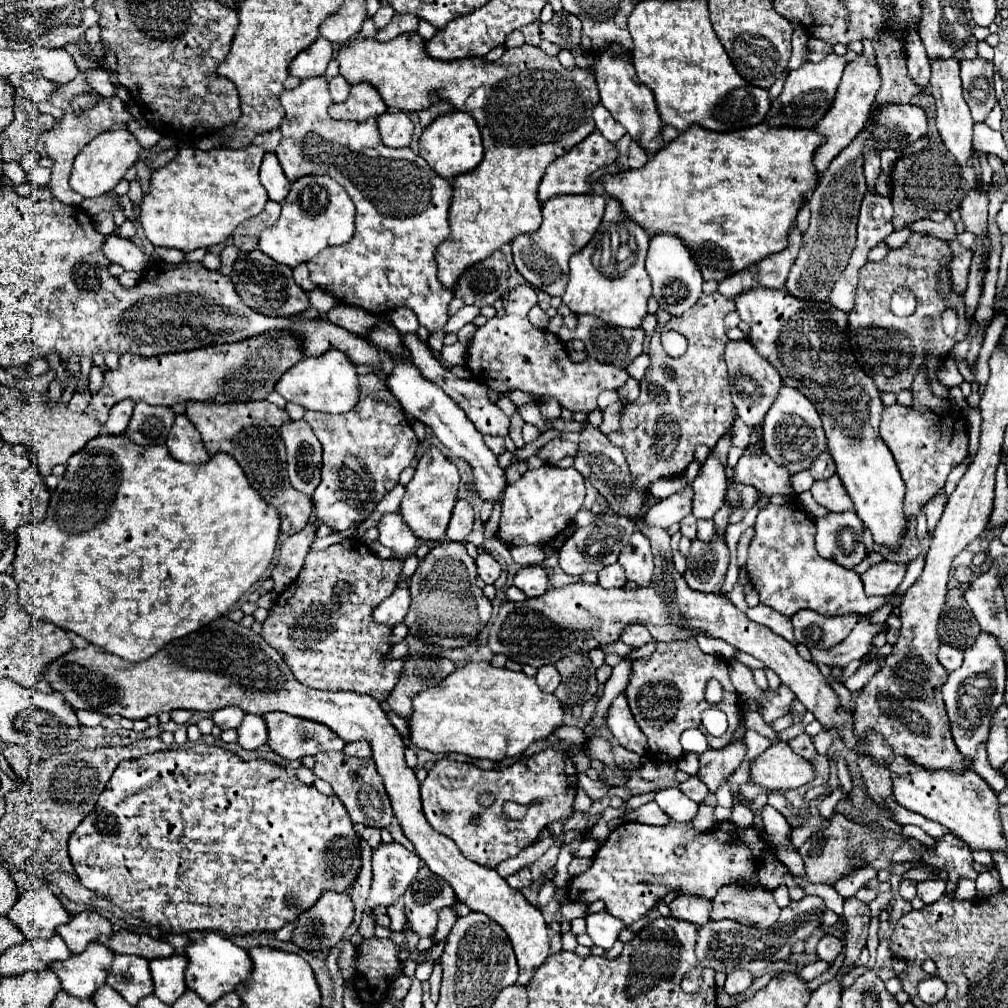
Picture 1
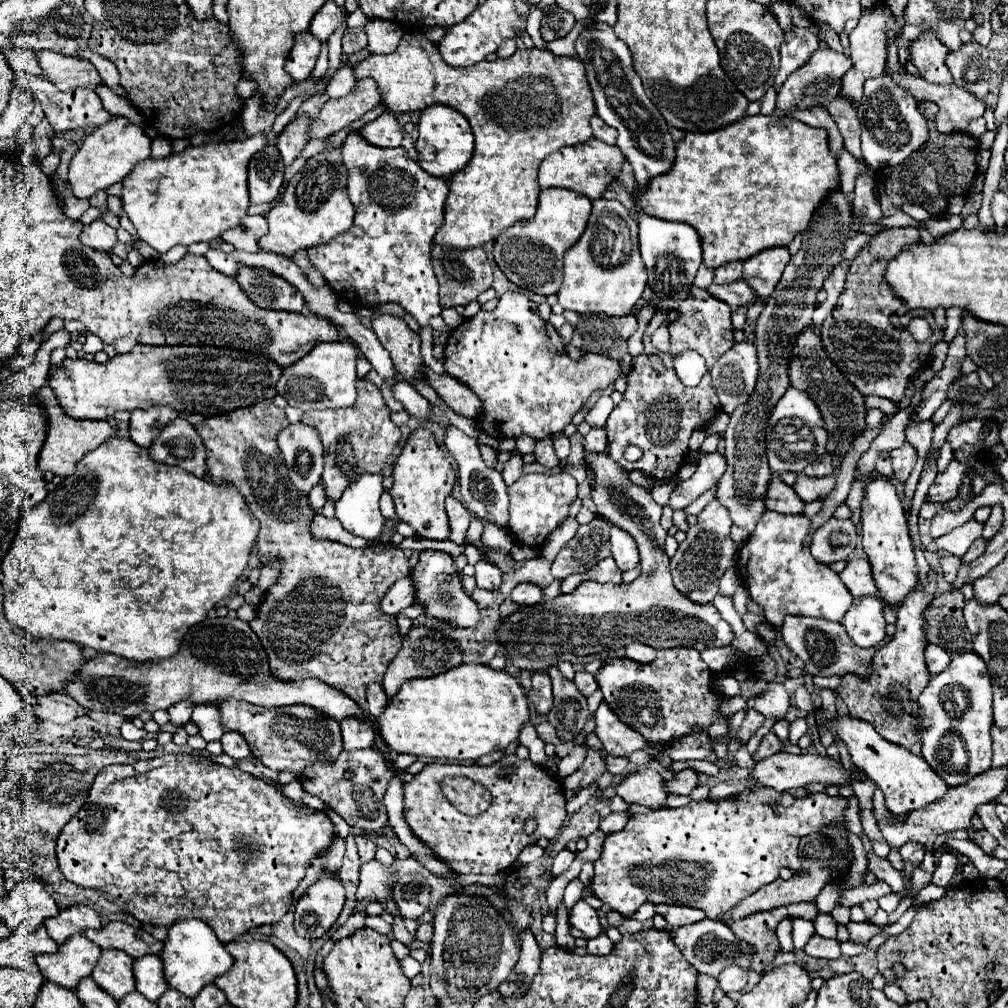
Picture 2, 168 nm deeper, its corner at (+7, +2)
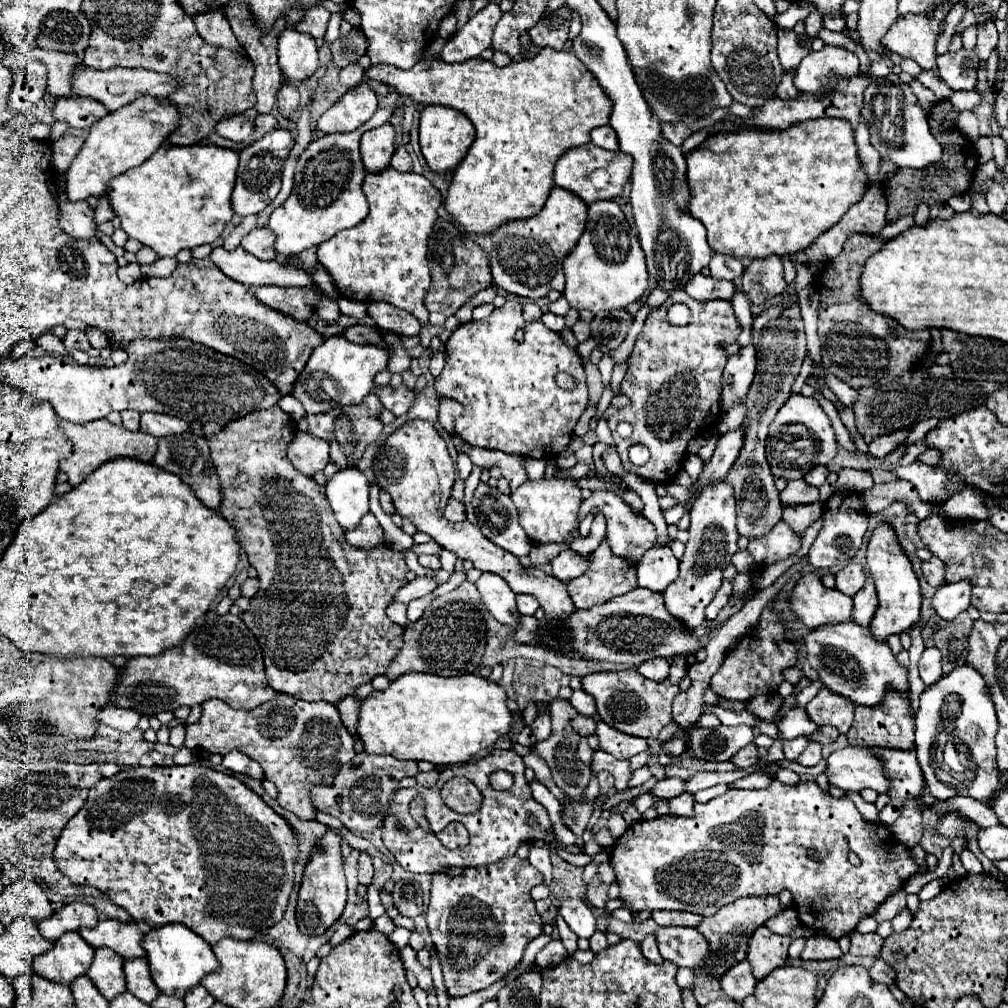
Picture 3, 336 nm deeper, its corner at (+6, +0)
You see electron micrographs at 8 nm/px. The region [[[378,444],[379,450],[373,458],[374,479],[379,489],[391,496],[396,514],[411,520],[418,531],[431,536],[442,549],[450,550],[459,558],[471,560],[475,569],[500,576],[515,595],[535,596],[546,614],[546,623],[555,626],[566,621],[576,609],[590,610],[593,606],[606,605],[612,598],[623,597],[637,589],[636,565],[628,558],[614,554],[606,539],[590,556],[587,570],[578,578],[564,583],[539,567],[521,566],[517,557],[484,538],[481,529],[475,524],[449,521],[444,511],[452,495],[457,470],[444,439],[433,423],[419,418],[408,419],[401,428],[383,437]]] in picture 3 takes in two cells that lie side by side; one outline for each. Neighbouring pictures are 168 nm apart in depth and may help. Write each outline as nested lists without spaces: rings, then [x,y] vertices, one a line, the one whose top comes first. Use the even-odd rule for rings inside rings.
[[[419,418],[408,419],[401,428],[383,437],[378,444],[379,450],[373,458],[374,479],[379,489],[391,496],[396,514],[411,520],[418,531],[431,536],[442,549],[450,550],[459,558],[471,560],[475,569],[500,576],[515,595],[535,596],[546,614],[546,623],[555,626],[576,612],[566,583],[546,574],[539,567],[521,566],[517,557],[484,538],[481,529],[475,524],[468,521],[454,523],[445,517],[444,511],[452,495],[457,470],[444,439],[433,423]]]
[[[606,539],[589,558],[589,566],[578,578],[566,582],[568,592],[576,609],[590,610],[593,606],[606,605],[612,598],[623,597],[630,591],[637,589],[636,565],[628,558],[614,554]]]

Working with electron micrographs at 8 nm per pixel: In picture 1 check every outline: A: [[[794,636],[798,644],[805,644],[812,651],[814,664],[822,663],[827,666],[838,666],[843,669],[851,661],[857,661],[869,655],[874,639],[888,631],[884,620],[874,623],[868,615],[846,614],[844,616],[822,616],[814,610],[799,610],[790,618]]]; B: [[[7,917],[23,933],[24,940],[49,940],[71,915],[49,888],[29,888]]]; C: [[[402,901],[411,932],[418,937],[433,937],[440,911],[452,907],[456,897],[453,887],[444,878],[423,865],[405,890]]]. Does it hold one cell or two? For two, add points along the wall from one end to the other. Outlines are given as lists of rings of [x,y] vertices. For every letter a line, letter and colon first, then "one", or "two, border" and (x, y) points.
A: two, border (859, 615), (846, 637), (838, 644), (829, 649), (813, 648), (811, 650)
B: one
C: one

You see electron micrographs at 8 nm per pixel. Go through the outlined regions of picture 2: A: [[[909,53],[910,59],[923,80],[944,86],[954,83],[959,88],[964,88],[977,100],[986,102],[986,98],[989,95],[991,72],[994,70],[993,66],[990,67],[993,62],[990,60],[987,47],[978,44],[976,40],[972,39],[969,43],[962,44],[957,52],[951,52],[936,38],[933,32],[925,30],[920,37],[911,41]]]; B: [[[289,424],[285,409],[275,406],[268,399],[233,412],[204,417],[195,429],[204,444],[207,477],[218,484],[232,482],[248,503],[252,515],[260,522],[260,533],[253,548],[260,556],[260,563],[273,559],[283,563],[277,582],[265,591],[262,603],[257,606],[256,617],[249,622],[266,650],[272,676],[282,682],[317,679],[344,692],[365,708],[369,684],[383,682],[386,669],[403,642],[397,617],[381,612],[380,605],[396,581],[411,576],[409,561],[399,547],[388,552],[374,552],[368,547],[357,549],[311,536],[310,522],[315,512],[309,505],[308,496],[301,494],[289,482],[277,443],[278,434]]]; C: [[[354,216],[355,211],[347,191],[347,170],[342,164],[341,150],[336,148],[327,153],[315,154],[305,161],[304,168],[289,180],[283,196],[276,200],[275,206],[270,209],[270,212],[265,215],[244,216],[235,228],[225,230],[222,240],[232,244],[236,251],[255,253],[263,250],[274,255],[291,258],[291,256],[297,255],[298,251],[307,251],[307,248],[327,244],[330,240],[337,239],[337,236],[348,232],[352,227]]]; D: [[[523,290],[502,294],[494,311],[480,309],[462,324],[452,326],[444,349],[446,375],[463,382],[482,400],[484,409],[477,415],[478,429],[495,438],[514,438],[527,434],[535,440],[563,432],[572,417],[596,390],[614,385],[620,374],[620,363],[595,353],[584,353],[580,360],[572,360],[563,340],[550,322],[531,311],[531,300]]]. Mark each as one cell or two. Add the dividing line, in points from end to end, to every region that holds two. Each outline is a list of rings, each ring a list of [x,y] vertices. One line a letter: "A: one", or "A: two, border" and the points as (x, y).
A: two, border (950, 52), (945, 56), (944, 61), (953, 82)
B: one
C: two, border (266, 214), (268, 229), (256, 242), (259, 249)
D: one

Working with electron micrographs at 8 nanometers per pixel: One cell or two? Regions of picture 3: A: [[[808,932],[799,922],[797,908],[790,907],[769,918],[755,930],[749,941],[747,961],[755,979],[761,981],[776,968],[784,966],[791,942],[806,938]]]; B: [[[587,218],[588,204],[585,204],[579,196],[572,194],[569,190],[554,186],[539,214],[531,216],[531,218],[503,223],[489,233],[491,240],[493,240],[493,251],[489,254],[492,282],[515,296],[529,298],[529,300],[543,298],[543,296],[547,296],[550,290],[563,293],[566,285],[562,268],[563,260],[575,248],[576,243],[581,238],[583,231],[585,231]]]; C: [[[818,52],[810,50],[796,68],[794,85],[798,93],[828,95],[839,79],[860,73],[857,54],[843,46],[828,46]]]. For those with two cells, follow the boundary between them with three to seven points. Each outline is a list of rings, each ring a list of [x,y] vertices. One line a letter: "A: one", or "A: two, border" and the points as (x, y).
A: two, border (764, 925), (779, 934), (788, 934), (798, 924), (801, 925)
B: one
C: one

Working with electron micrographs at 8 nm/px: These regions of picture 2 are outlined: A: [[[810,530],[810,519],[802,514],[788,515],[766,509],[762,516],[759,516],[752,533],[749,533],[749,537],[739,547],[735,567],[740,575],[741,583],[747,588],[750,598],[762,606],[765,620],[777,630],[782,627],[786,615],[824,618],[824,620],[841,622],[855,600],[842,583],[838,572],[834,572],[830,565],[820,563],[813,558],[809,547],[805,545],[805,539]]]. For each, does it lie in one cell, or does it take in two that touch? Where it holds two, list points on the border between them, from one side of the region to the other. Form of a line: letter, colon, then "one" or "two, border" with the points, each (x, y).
A: one

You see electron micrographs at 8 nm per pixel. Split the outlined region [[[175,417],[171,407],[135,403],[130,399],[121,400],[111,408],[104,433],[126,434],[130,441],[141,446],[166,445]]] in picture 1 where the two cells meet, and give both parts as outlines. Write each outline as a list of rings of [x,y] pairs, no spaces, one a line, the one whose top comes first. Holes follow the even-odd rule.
[[[126,399],[113,406],[104,425],[104,433],[112,435],[124,434],[127,431],[128,424],[130,424],[135,405],[136,403],[133,400]]]
[[[136,403],[124,434],[130,441],[141,446],[166,445],[175,417],[171,407]]]

